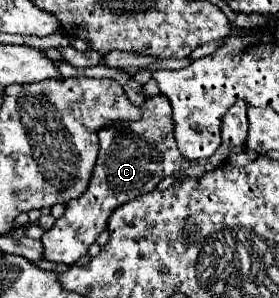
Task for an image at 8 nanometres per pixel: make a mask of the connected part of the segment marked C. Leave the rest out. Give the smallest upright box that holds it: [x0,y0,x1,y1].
[40,95,192,265]

